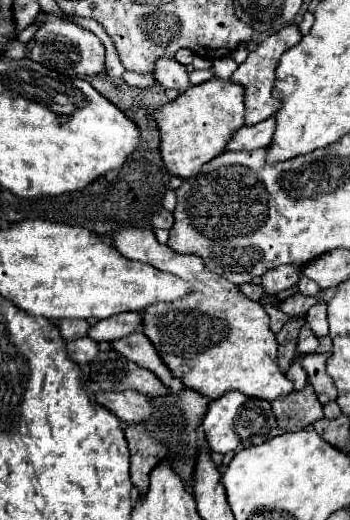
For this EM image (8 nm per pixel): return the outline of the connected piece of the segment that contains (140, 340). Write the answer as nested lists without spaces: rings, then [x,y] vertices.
[[[135,332],[135,334],[129,334],[117,342],[113,342],[113,348],[117,352],[121,352],[127,360],[131,362],[137,362],[137,366],[143,366],[151,372],[155,372],[159,376],[159,380],[169,388],[169,390],[175,390],[175,394],[179,390],[183,390],[185,386],[171,374],[171,370],[167,370],[167,366],[163,366],[163,360],[159,358],[157,350],[151,346],[151,340],[141,332]]]

